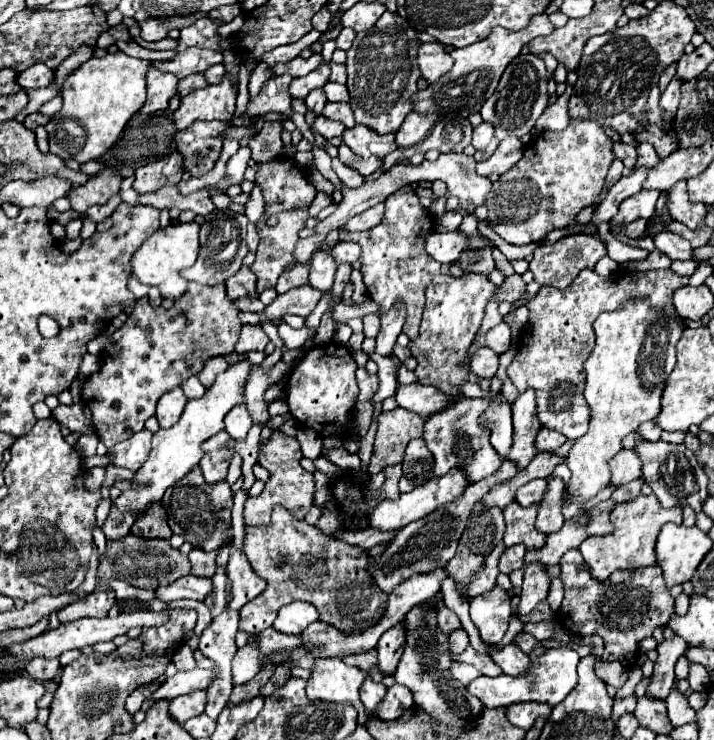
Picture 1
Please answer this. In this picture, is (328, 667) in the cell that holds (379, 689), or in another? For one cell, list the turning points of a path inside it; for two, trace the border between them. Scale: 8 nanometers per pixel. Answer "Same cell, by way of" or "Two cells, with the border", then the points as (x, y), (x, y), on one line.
Two cells, with the border (369, 677), (361, 686), (360, 699), (370, 715)

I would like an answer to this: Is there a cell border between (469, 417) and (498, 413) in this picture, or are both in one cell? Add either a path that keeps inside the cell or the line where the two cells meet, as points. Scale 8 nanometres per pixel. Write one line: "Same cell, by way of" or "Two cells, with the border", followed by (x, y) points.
Two cells, with the border (490, 399), (490, 408), (486, 414), (482, 415), (480, 423), (490, 430), (491, 444), (503, 459)

